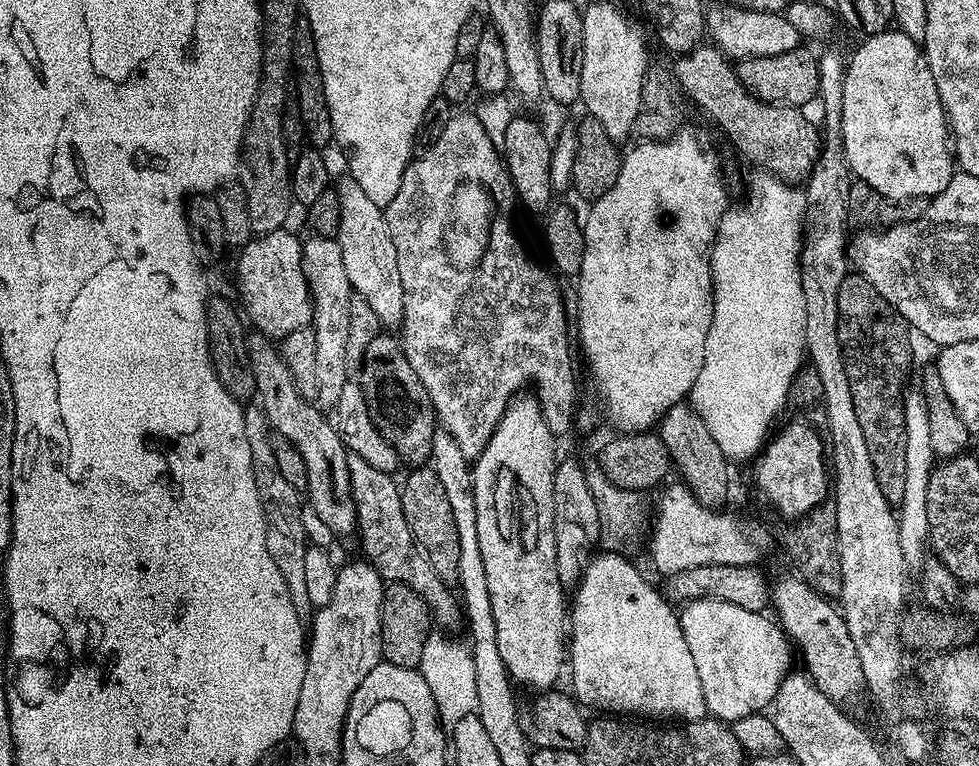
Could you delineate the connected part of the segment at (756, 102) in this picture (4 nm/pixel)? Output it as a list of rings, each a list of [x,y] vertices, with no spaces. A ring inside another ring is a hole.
[[[715,46],[694,48],[677,60],[680,61],[674,80],[679,89],[681,86],[698,107],[704,108],[705,114],[750,163],[789,182],[800,182],[807,177],[820,156],[822,136],[799,107],[768,104],[752,95],[738,78],[733,61]]]

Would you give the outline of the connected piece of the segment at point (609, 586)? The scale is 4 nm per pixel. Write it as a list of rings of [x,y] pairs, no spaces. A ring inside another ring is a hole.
[[[604,550],[593,555],[584,567],[584,573],[580,576],[580,582],[574,589],[576,597],[572,600],[572,688],[575,699],[585,709],[601,708],[604,714],[631,714],[636,718],[656,718],[652,716],[665,716],[668,722],[687,722],[689,720],[703,720],[709,715],[706,706],[706,698],[702,692],[702,678],[698,676],[698,666],[694,662],[694,654],[690,652],[690,646],[686,644],[686,638],[682,634],[682,626],[677,609],[666,599],[665,593],[660,592],[627,560],[620,556],[619,551]]]

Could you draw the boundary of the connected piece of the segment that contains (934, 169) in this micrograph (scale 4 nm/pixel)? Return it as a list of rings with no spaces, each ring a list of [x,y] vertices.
[[[899,30],[873,32],[863,39],[856,53],[847,57],[842,86],[840,133],[848,171],[857,181],[872,186],[885,201],[905,202],[937,196],[946,190],[958,165],[948,115],[944,113],[942,98],[938,98],[938,86],[934,74],[930,74],[924,49],[917,40]]]

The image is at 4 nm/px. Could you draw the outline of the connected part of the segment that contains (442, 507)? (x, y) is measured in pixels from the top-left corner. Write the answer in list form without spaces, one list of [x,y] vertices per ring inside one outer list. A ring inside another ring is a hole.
[[[416,466],[405,480],[402,480],[400,497],[402,498],[402,514],[406,514],[406,522],[414,534],[416,543],[428,556],[430,566],[434,566],[434,574],[442,578],[449,586],[459,581],[458,576],[458,534],[454,530],[454,514],[450,514],[450,502],[446,499],[446,489],[438,482],[438,474],[430,466]]]

